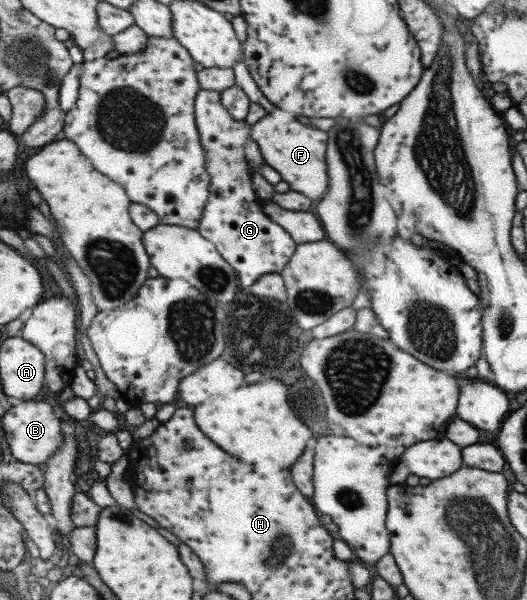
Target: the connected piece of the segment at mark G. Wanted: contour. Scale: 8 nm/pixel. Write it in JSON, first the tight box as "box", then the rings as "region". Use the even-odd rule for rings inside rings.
{"box":[195,88,298,288],"region":[[[201,88],[195,109],[211,176],[210,198],[198,230],[215,243],[221,255],[238,271],[241,287],[250,288],[267,274],[281,274],[294,257],[298,243],[282,224],[271,221],[261,210],[262,199],[253,189],[253,170],[245,157],[245,141],[253,140],[252,125],[235,119],[227,111],[220,91]]]}

